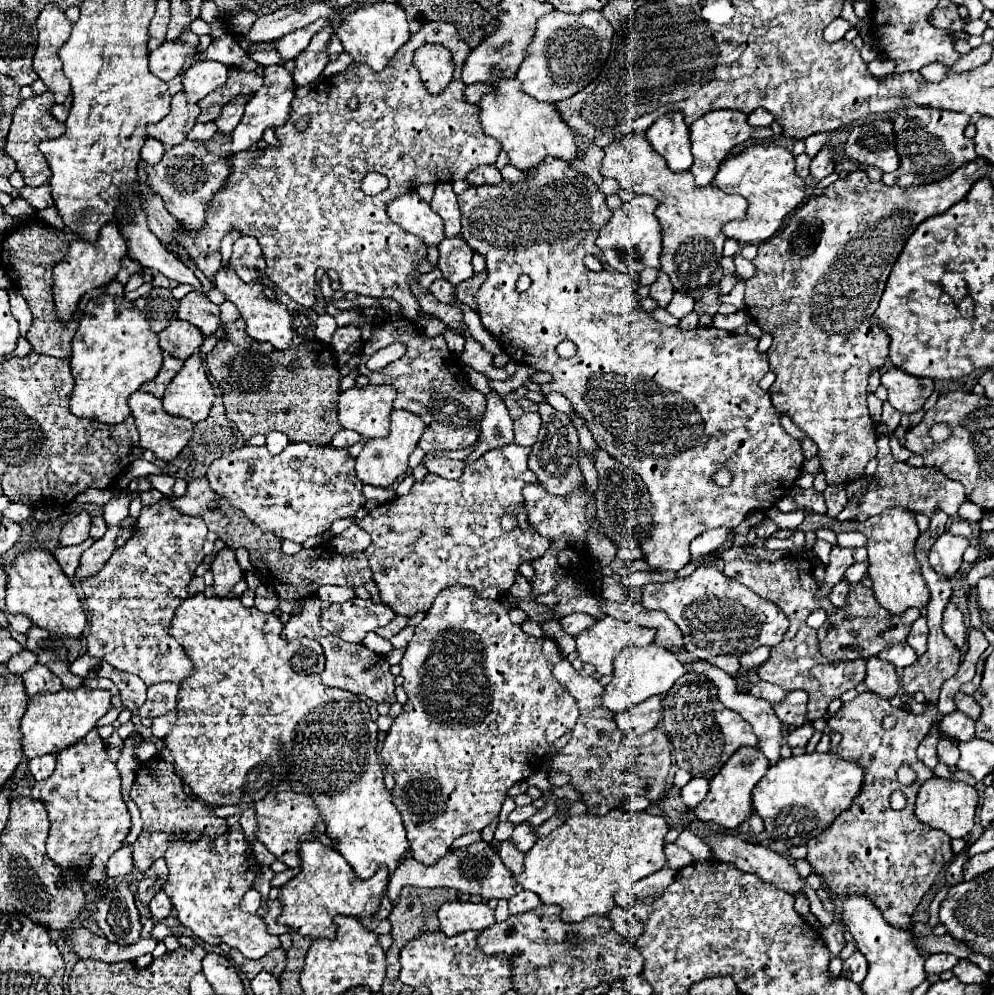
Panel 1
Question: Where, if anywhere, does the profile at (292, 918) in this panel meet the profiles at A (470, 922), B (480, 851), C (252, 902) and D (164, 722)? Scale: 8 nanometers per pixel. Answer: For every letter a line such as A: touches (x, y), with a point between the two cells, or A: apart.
A: apart
B: touches (387, 884)
C: apart
D: apart

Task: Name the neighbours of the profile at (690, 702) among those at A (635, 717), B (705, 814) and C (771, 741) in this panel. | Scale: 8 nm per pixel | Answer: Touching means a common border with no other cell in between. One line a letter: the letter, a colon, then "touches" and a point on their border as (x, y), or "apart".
A: touches (660, 710)
B: touches (730, 756)
C: touches (726, 706)

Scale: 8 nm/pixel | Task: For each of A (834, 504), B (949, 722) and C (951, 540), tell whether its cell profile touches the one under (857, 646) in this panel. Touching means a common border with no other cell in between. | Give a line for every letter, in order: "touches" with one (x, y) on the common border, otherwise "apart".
A: apart
B: apart
C: apart

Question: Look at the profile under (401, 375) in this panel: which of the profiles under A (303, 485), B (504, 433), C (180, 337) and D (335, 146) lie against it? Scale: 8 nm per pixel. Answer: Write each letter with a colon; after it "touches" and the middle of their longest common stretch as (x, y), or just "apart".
A: apart
B: touches (481, 418)
C: apart
D: touches (408, 318)

